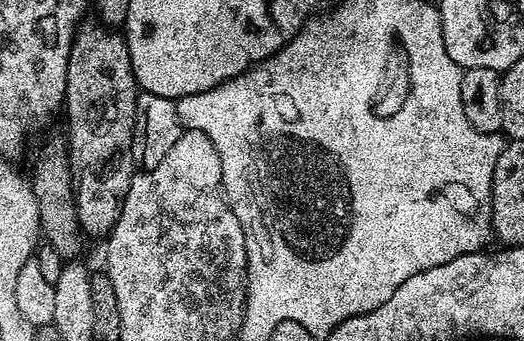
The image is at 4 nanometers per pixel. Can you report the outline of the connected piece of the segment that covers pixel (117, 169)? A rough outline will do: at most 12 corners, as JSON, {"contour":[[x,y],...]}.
{"contour":[[85,22],[63,114],[80,230],[108,236],[134,174],[127,38]]}

